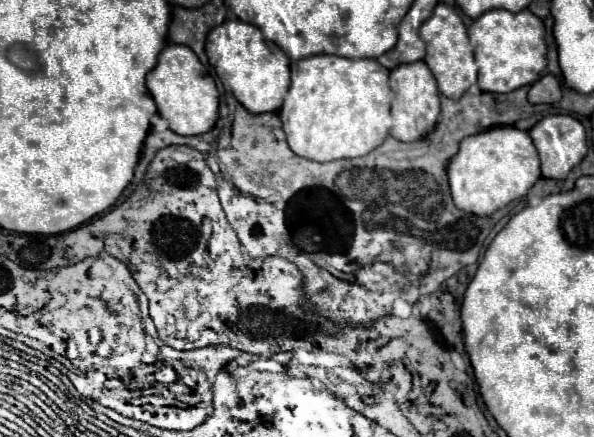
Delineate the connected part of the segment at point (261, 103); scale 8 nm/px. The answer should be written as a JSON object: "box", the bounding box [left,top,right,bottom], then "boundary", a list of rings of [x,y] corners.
{"box":[206,20,290,114],"boundary":[[[226,20],[208,34],[206,54],[214,70],[226,74],[232,94],[248,112],[264,114],[280,110],[290,86],[290,60],[274,42],[268,42],[256,26],[242,20]]]}

